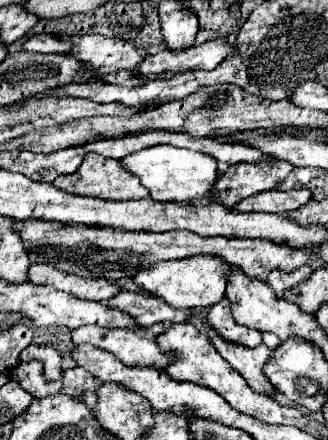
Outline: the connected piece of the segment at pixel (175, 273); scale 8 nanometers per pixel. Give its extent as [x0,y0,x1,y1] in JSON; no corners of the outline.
[134,256,230,308]

